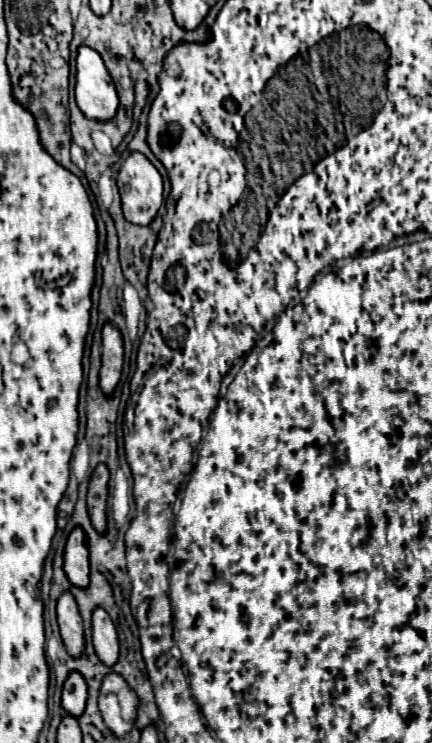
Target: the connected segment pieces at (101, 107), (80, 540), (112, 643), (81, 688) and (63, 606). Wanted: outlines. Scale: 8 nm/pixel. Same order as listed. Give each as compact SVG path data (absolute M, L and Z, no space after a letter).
M90 47L78 49L76 103L80 111L94 121L110 121L120 105L116 87L100 53Z
M76 527L66 543L64 551L64 571L72 585L76 587L88 587L90 581L90 565L88 565L88 547L86 537L80 527Z
M96 609L92 615L92 641L94 641L94 649L96 655L100 657L100 661L104 661L104 665L114 665L118 661L118 653L120 653L120 643L118 643L118 633L116 627L112 623L112 619L108 617L108 613L104 609Z
M76 671L70 673L62 689L62 707L66 709L68 715L80 717L80 713L84 713L86 709L86 699L88 699L88 687L84 677L80 677L80 673Z
M64 593L58 599L56 611L58 611L60 635L64 639L68 655L80 657L80 653L84 653L84 627L82 627L82 617L78 613L74 597L70 593Z

